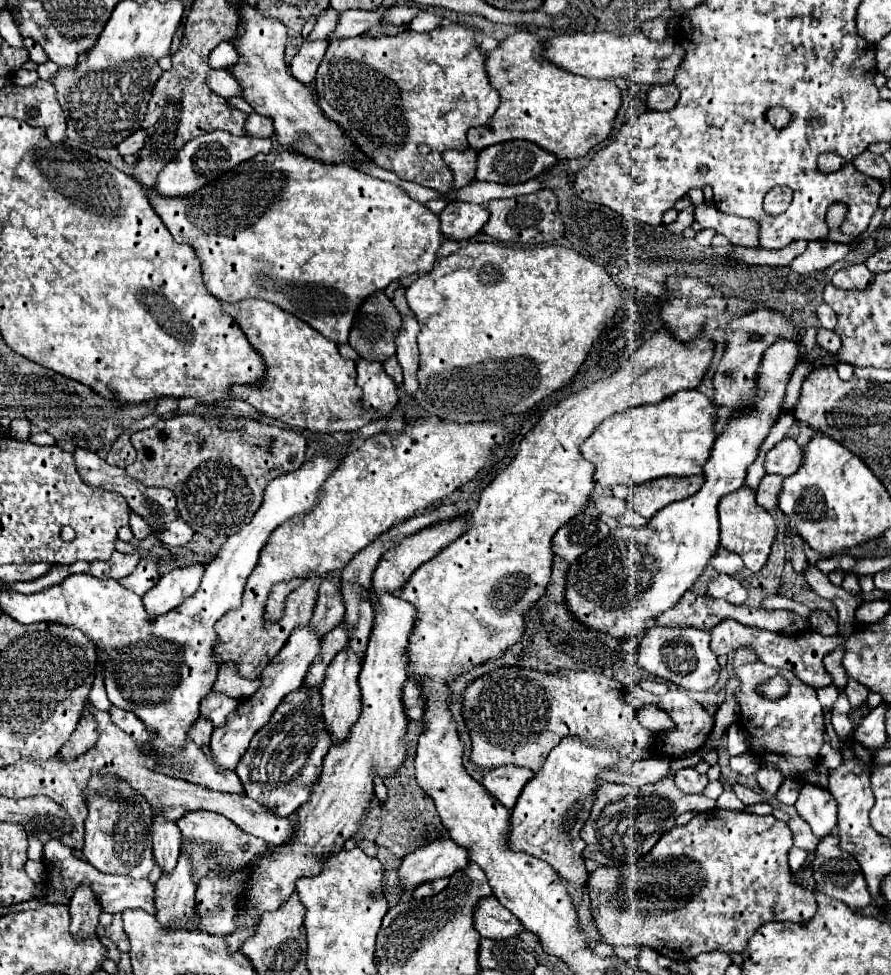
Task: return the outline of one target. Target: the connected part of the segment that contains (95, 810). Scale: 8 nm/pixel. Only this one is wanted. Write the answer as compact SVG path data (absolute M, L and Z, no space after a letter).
M91 777L89 789L85 789L85 799L89 805L89 815L85 821L85 847L83 857L101 873L117 873L129 877L147 877L155 867L153 861L153 811L151 805L139 793L133 793L125 781L117 781L117 777Z

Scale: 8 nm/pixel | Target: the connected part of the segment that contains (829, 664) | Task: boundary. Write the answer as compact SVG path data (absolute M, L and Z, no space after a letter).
M841 643L841 645L837 645L831 653L827 653L827 655L825 655L825 659L823 659L825 669L833 675L833 679L835 679L833 683L835 683L839 689L843 689L843 687L845 687L845 681L847 681L845 671L843 671L843 665L841 665L843 655L845 655L845 645Z

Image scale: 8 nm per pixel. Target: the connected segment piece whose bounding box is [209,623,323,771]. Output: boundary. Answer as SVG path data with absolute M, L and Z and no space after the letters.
M309 623L303 625L303 627L293 629L287 645L273 659L273 669L263 669L263 673L261 673L263 683L261 683L259 691L249 701L245 701L245 703L239 705L239 709L229 717L227 725L213 729L209 747L211 747L211 757L213 757L213 761L219 767L235 771L239 759L243 757L243 753L249 747L251 737L261 729L261 725L265 725L269 721L271 713L277 709L277 705L281 703L281 699L287 693L291 693L291 691L295 691L295 689L299 689L303 685L309 667L321 655L321 639L323 639L323 633L317 633L317 629L313 629Z

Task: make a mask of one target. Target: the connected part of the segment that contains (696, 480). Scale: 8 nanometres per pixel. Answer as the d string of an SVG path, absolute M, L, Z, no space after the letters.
M703 475L697 477L661 477L631 489L631 503L645 519L653 519L665 505L695 495L703 485Z

